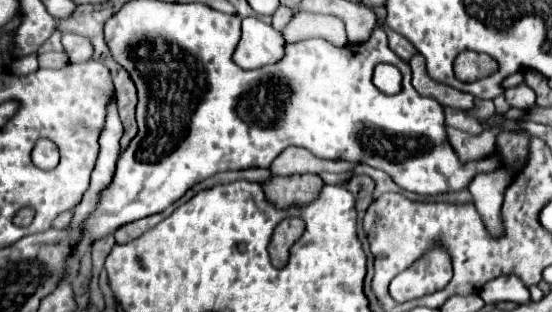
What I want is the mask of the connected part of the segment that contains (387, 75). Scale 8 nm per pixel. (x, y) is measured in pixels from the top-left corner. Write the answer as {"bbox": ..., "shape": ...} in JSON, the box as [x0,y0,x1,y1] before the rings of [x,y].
{"bbox":[372,64,402,94],"shape":[[[378,64],[374,69],[372,82],[384,94],[396,94],[402,88],[402,74],[391,64]]]}

